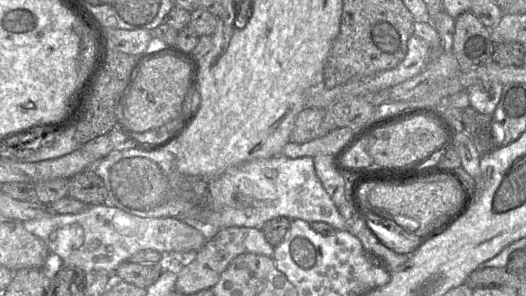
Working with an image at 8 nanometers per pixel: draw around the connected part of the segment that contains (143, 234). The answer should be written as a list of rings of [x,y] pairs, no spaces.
[[[105,204],[86,205],[82,212],[76,214],[59,214],[48,209],[41,217],[23,223],[29,232],[44,241],[58,264],[80,269],[84,273],[104,270],[113,274],[122,263],[140,251],[151,249],[160,253],[198,252],[208,241],[201,232],[177,218],[142,218]]]

